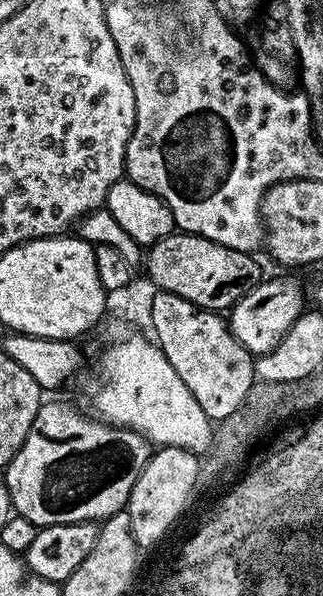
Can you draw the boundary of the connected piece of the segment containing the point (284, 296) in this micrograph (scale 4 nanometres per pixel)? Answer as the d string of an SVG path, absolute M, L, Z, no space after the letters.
M273 278L262 280L247 296L243 296L228 311L227 323L229 331L247 348L250 354L260 356L271 352L283 340L285 333L295 324L295 320L306 309L307 294L293 278Z

